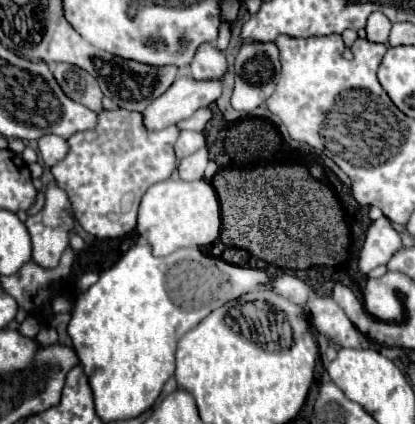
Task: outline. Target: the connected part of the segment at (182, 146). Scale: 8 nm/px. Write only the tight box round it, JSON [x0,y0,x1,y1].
[175,132,205,160]

